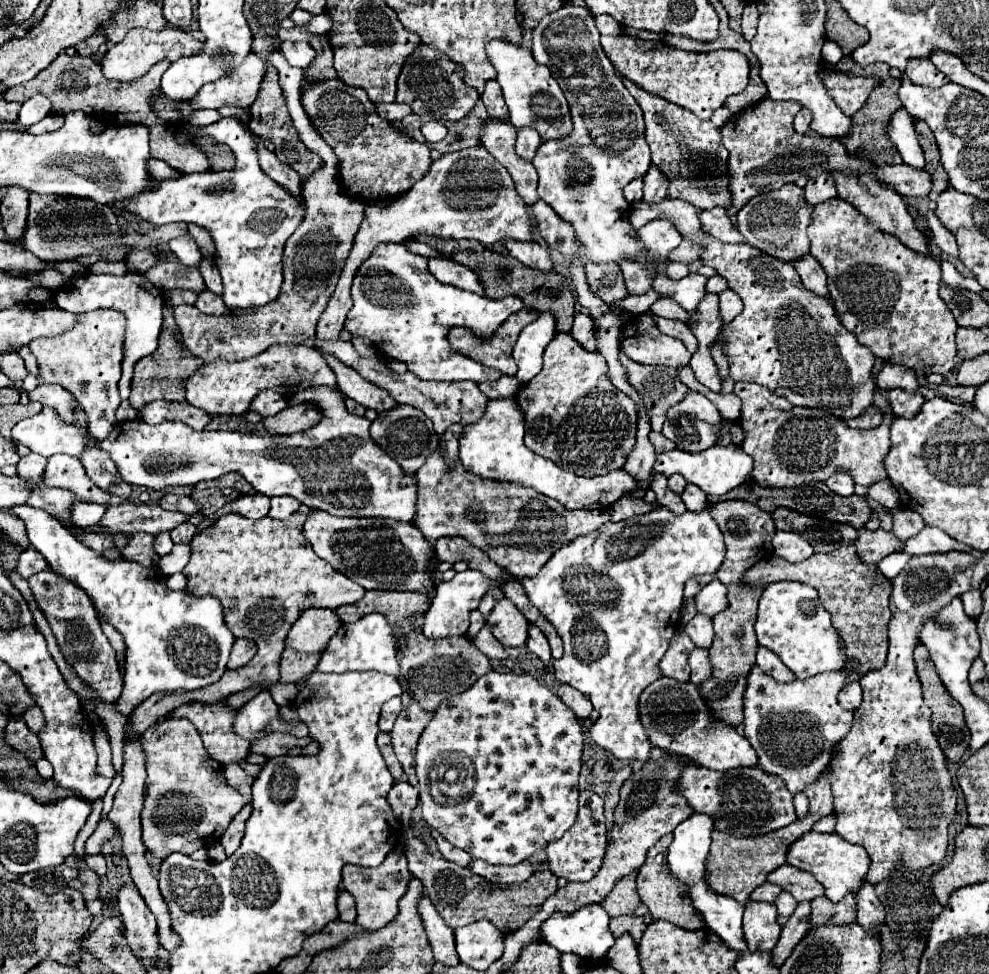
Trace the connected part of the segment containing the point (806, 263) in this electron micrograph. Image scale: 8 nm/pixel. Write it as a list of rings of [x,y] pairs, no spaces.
[[[806,255],[806,259],[798,261],[794,267],[796,267],[796,271],[798,271],[798,275],[800,275],[806,289],[816,293],[818,297],[828,297],[826,273],[822,271],[820,263],[812,255]]]

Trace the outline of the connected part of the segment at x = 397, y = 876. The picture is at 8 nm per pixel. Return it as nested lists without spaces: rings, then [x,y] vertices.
[[[398,849],[390,851],[390,855],[384,859],[380,867],[368,869],[368,867],[358,867],[358,865],[346,865],[342,869],[342,887],[354,897],[356,909],[358,909],[358,919],[356,923],[376,931],[386,927],[396,915],[398,915],[398,899],[406,893],[408,881],[412,879],[412,873],[408,871],[406,865],[406,855]]]

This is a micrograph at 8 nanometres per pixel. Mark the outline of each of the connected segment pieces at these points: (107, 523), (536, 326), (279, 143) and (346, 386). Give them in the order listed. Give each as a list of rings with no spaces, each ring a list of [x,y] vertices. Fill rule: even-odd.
[[[120,503],[106,509],[100,523],[94,527],[100,533],[150,533],[156,535],[160,531],[172,531],[188,517],[176,511],[166,511],[160,505],[134,505],[134,503]]]
[[[542,313],[536,321],[526,325],[514,345],[514,359],[518,363],[516,377],[530,381],[542,371],[542,353],[556,335],[556,319],[552,313]]]
[[[268,63],[268,73],[266,73],[266,79],[262,81],[262,89],[260,89],[260,95],[258,99],[252,103],[250,107],[252,111],[252,121],[250,121],[250,129],[260,135],[262,139],[270,141],[274,147],[276,147],[276,157],[290,165],[300,177],[310,177],[316,169],[320,169],[324,165],[324,161],[320,159],[320,155],[312,153],[298,137],[294,125],[292,125],[292,119],[290,119],[290,113],[288,113],[288,107],[286,107],[286,101],[284,101],[284,95],[280,91],[280,85],[278,85],[278,71]]]
[[[326,355],[326,361],[330,363],[330,369],[336,373],[338,379],[338,387],[340,391],[354,399],[356,403],[360,403],[366,409],[376,409],[378,413],[382,411],[390,411],[394,409],[398,403],[388,395],[388,391],[382,391],[380,387],[376,387],[374,383],[362,379],[358,375],[358,371],[346,367],[344,363],[338,363],[338,359],[330,359],[330,355]]]

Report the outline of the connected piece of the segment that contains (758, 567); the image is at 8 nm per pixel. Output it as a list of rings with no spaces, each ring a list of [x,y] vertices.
[[[840,547],[830,553],[814,553],[810,559],[800,563],[790,563],[778,555],[758,561],[752,571],[746,571],[746,583],[766,587],[776,581],[800,581],[814,587],[820,595],[822,605],[832,615],[832,625],[840,635],[844,649],[844,667],[852,661],[858,663],[860,675],[880,669],[886,663],[888,655],[888,597],[890,581],[880,573],[878,567],[866,565],[858,559],[856,547]]]

